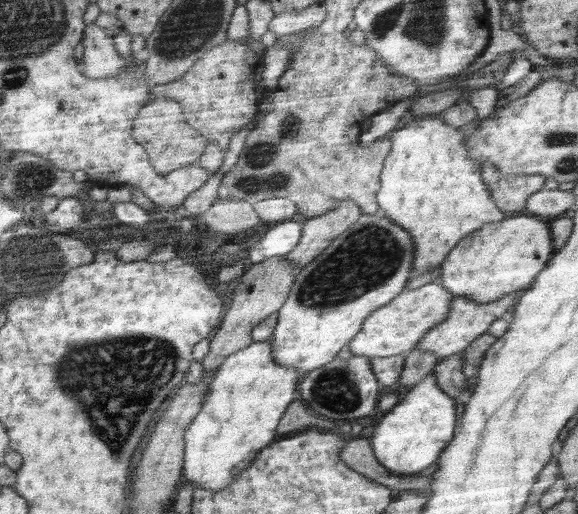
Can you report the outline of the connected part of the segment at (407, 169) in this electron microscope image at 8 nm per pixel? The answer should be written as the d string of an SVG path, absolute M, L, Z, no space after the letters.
M442 114L415 118L403 128L393 130L390 139L392 145L380 172L380 190L376 194L376 201L379 212L409 230L416 251L413 255L413 277L416 277L440 267L457 242L469 234L488 223L503 222L505 212L493 201L489 186L482 176L480 161L470 159L466 136L459 127L445 124Z

